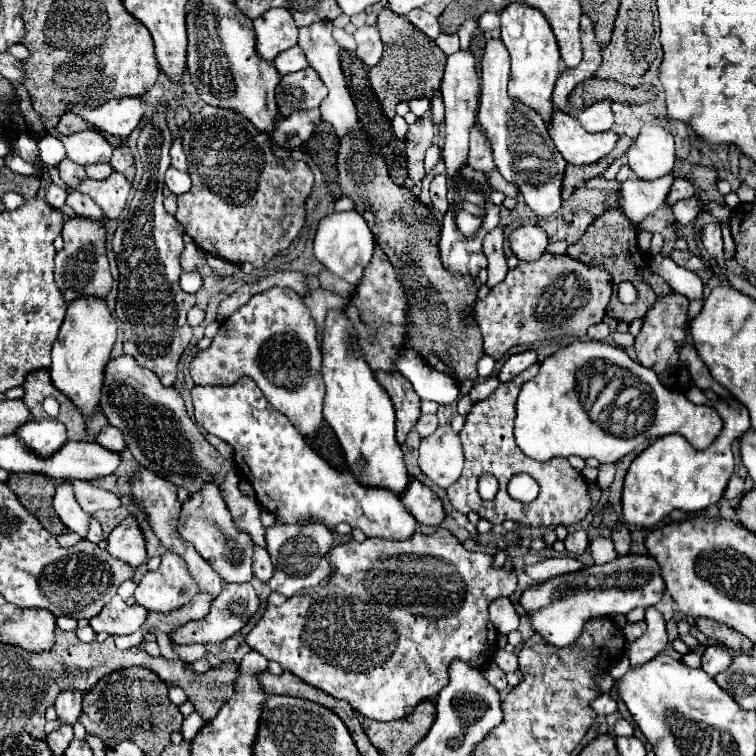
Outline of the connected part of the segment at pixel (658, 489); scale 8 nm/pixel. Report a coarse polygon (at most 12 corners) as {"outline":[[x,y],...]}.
{"outline":[[736,398],[706,452],[664,436],[626,472],[622,516],[650,528],[698,512],[734,474],[732,442],[750,428]]}

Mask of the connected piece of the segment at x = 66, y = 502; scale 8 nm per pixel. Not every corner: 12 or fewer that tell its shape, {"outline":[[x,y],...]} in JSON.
{"outline":[[58,484],[54,510],[70,532],[86,538],[88,514],[72,486]]}

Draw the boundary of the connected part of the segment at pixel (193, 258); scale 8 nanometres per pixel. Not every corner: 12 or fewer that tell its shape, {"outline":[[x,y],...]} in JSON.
{"outline":[[194,242],[185,244],[182,271],[209,275],[205,252]]}

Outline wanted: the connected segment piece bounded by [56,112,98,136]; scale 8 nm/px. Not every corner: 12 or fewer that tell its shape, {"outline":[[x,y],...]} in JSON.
{"outline":[[72,112],[60,118],[56,128],[60,134],[76,134],[82,130],[94,130],[80,116]]}

